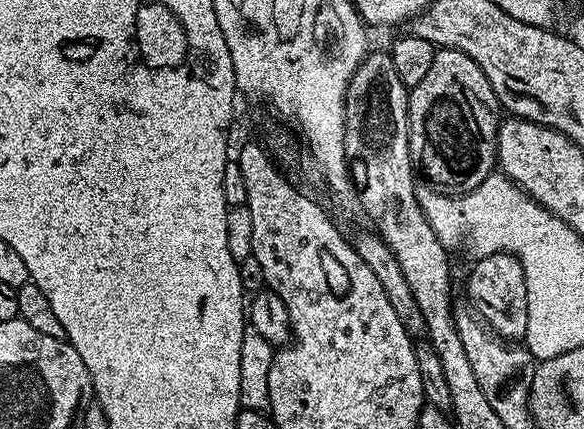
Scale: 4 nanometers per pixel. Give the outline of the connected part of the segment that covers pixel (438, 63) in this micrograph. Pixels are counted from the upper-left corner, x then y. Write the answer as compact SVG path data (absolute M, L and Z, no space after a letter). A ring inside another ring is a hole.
M448 47L436 50L433 57L433 65L429 65L429 73L425 73L425 78L421 80L421 85L410 88L407 97L407 122L411 128L411 153L414 162L417 164L421 175L421 170L423 170L423 175L431 182L430 186L432 188L449 195L463 195L466 191L472 191L477 185L481 185L481 181L485 181L485 177L489 177L496 170L495 146L497 145L499 124L501 122L499 98L495 96L493 89L489 85L489 77L485 77L485 73L481 73L481 69L477 65L477 61L473 61L473 57L465 57L465 53L461 53L457 49L449 49Z

